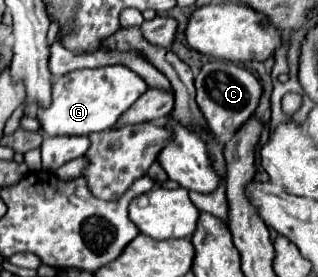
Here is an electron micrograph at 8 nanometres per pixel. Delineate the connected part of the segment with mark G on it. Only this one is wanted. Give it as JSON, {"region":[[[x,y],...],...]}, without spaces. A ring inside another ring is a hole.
{"region":[[[103,66],[103,68],[83,68],[73,70],[67,76],[61,76],[53,84],[53,102],[47,112],[39,112],[39,122],[45,134],[49,136],[87,136],[91,132],[101,132],[111,128],[119,118],[119,112],[125,112],[143,92],[147,90],[145,80],[127,66]]]}

